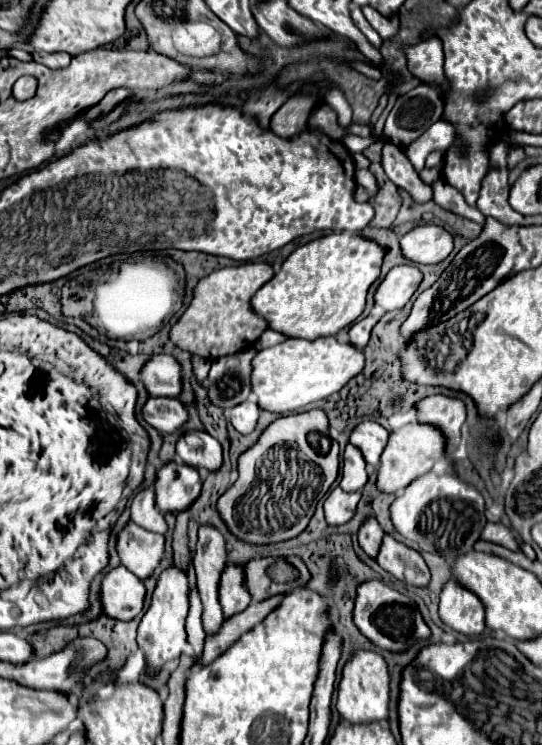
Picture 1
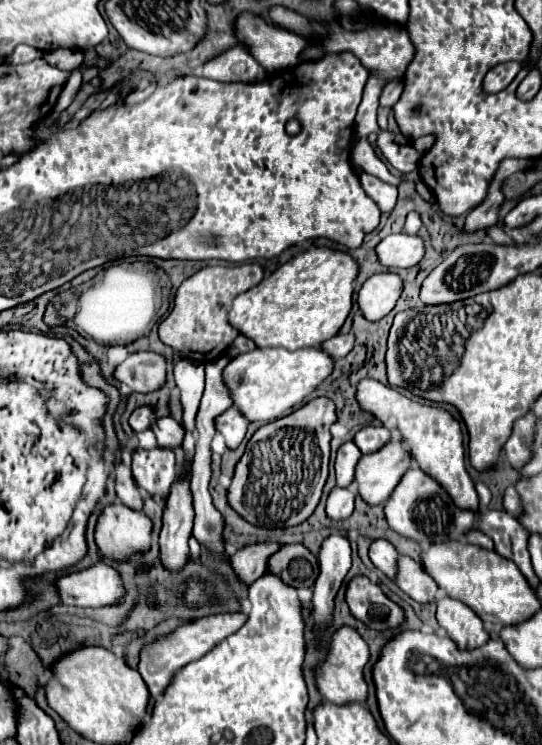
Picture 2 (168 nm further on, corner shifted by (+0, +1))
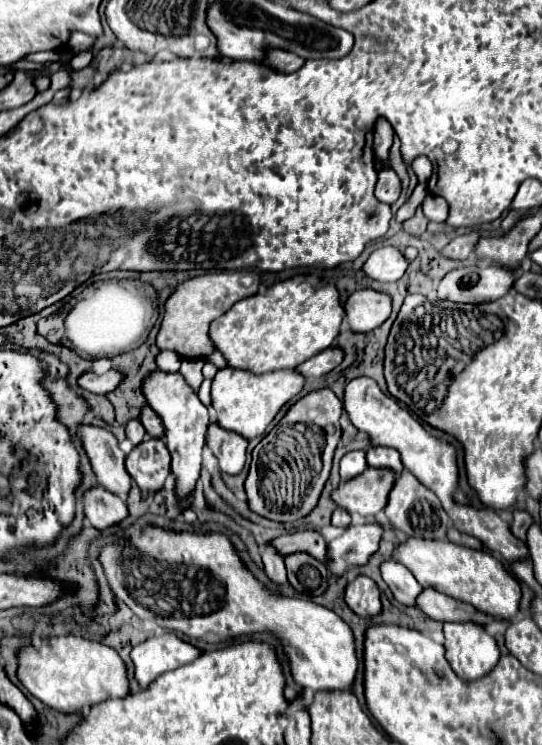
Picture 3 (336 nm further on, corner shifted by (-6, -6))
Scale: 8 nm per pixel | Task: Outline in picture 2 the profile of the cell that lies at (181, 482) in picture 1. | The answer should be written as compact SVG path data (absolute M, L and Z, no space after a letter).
M150 448L150 450L134 450L132 452L132 474L138 488L160 494L162 498L168 496L170 486L178 476L176 456L172 448Z

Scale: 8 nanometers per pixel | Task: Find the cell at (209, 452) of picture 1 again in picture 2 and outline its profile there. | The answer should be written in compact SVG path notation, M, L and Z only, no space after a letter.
M170 416L158 418L152 424L152 432L156 434L158 446L170 446L170 448L180 448L182 446L182 438L184 438L184 428Z

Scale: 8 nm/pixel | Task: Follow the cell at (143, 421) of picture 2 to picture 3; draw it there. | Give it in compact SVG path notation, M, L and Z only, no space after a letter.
M132 419L128 425L126 425L126 437L132 441L132 445L140 445L146 437L146 431L140 423L140 419Z

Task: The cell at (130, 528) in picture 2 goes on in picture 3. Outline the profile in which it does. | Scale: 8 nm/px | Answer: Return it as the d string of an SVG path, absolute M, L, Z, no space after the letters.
M96 485L84 495L84 511L90 519L92 527L96 529L108 529L112 525L118 525L128 517L128 505L120 497L112 495L104 487Z

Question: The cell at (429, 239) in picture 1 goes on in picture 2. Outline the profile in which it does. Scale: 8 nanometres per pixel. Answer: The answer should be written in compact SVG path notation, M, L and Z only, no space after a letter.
M392 234L376 246L376 256L388 268L412 268L424 256L424 242L418 236Z

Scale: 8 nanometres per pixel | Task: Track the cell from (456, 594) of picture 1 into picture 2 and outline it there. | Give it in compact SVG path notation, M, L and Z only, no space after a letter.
M442 596L436 602L436 620L446 630L448 638L458 644L458 648L480 648L480 644L486 644L490 640L488 632L484 630L482 620L474 614L474 610L460 600L454 600L450 596Z

